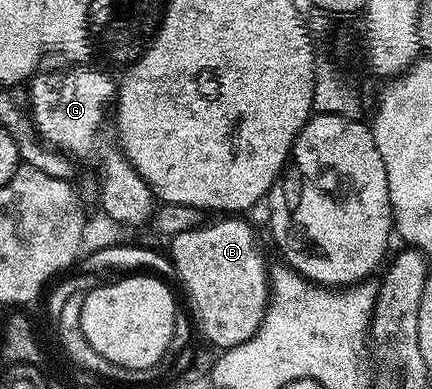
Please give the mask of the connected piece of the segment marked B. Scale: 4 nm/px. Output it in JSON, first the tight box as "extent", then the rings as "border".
{"extent":[168,217,269,349],"border":[[[221,217],[218,223],[212,221],[191,229],[189,232],[172,236],[168,254],[176,271],[175,279],[181,282],[185,295],[189,298],[188,310],[196,330],[206,335],[208,342],[217,349],[243,345],[259,329],[269,303],[269,276],[265,259],[257,248],[253,231],[241,217]]]}

